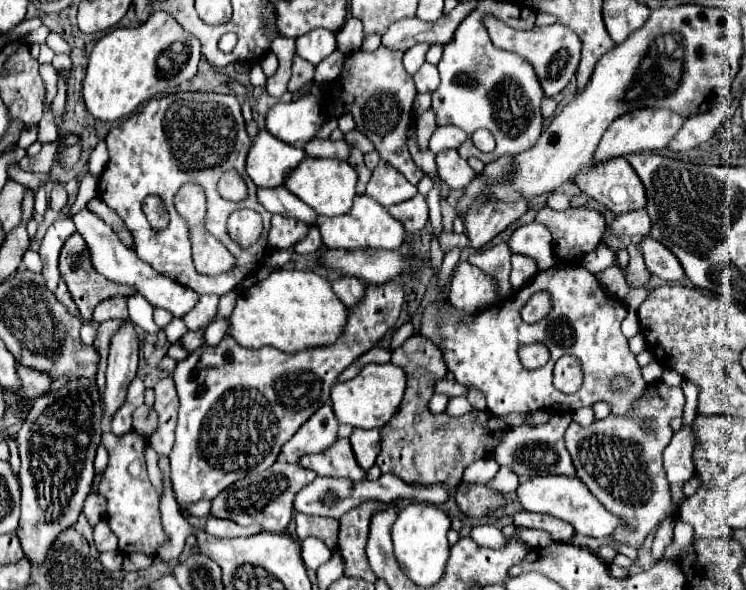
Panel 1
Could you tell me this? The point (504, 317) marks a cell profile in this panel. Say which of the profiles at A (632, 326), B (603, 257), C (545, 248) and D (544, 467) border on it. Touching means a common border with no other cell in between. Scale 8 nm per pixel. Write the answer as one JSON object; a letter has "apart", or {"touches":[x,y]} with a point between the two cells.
{"A":{"touches":[620,326]},"B":{"touches":[585,268]},"C":{"touches":[549,267]},"D":{"touches":[562,411]}}

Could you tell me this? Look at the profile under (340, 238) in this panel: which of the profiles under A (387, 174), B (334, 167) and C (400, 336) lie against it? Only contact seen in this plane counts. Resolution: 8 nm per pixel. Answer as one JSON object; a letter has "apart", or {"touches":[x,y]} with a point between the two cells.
{"A":{"touches":[375,200]},"B":{"touches":[342,214]},"C":"apart"}

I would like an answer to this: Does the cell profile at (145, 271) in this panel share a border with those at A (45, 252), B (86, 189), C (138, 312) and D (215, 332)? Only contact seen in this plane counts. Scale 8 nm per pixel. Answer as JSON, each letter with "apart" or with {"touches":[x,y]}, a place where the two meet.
{"A":{"touches":[73,224]},"B":{"touches":[78,210]},"C":{"touches":[145,298]},"D":"apart"}

